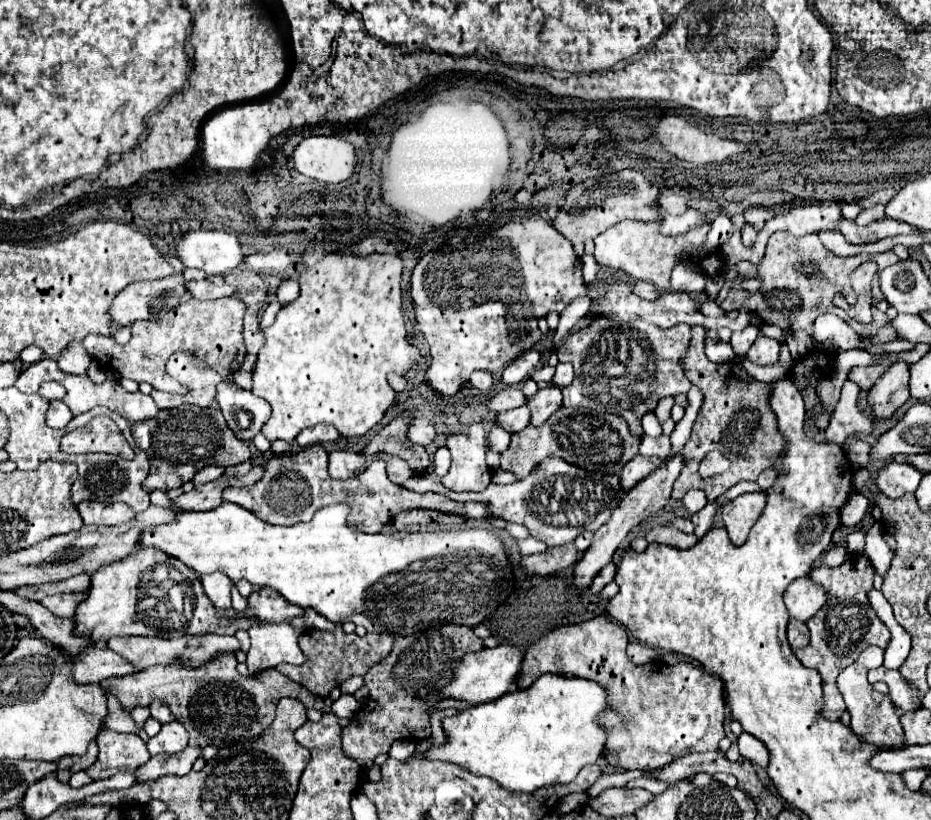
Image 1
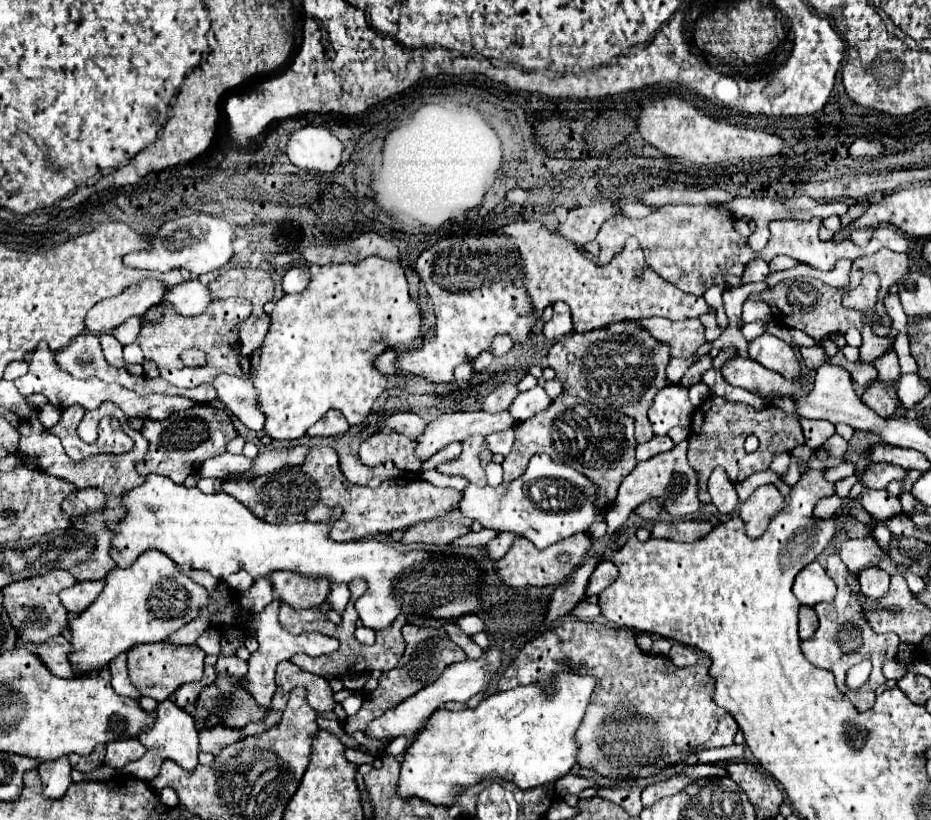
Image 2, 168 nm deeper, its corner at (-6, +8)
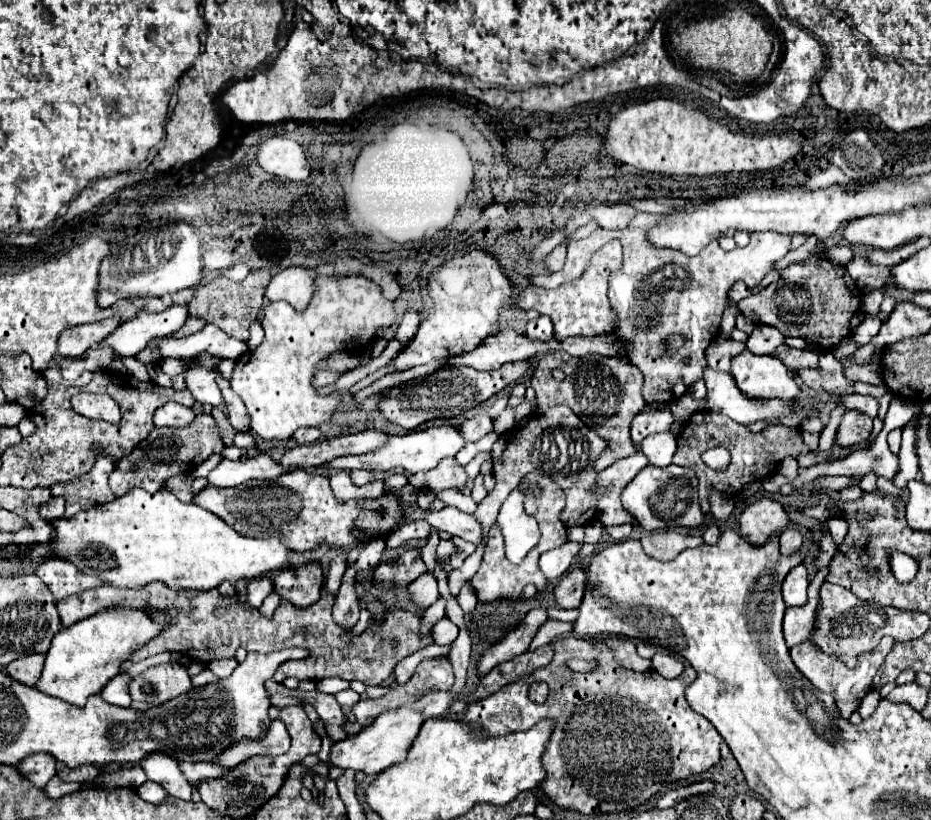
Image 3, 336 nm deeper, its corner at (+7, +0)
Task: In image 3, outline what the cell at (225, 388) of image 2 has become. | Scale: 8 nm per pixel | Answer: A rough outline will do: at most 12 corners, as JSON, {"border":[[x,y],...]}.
{"border":[[208,369],[188,371],[186,387],[198,403],[220,407],[224,397]]}

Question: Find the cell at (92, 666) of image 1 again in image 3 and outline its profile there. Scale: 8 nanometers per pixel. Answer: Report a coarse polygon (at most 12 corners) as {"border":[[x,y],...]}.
{"border":[[44,653],[16,659],[8,675],[24,685],[36,685],[44,669]]}

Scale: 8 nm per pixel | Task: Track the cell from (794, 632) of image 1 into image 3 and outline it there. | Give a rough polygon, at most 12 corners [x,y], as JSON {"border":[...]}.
{"border":[[820,569],[808,587],[806,605],[786,609],[788,647],[806,641],[814,629],[816,593],[828,575]]}

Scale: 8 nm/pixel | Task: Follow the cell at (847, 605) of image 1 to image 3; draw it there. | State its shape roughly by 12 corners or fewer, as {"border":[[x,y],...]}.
{"border":[[812,631],[790,649],[794,665],[836,699],[840,715],[860,707],[894,639],[858,657],[854,669],[814,649]]}

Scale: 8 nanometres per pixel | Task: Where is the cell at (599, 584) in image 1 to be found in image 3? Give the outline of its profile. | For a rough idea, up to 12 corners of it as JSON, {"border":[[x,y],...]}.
{"border":[[586,571],[566,573],[554,587],[558,607],[578,609]]}

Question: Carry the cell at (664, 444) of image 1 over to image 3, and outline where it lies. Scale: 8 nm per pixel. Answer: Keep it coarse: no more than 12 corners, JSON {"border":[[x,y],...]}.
{"border":[[642,451],[600,473],[598,519],[606,527],[634,525],[620,493],[646,465]]}

